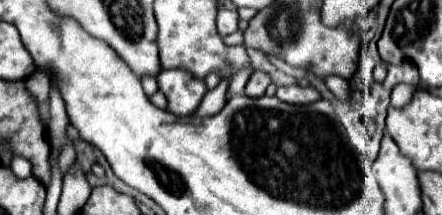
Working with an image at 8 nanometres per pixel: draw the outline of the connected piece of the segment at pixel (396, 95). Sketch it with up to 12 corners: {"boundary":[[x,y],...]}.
{"boundary":[[395,85],[391,105],[405,105],[411,99],[415,85]]}

